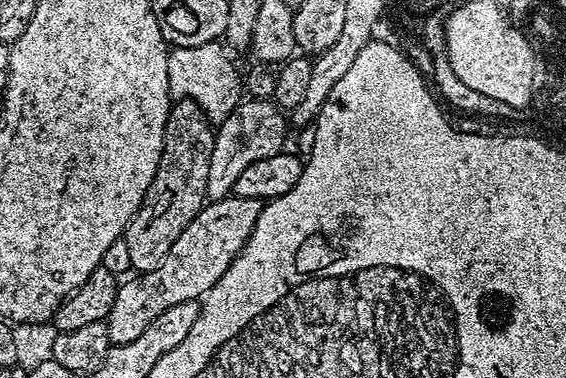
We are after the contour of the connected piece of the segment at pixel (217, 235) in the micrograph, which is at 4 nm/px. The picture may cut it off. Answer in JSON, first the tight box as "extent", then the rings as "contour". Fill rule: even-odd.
{"extent":[105,196,264,346],"contour":[[[234,196],[216,202],[208,201],[203,210],[189,220],[185,232],[177,236],[169,256],[165,256],[160,266],[148,274],[136,273],[131,276],[135,278],[128,277],[128,282],[124,281],[120,285],[113,308],[105,319],[112,343],[117,346],[129,344],[129,340],[137,340],[137,336],[141,336],[141,332],[145,332],[145,328],[149,328],[157,316],[161,316],[161,312],[185,300],[199,300],[206,296],[245,248],[264,205],[264,199],[261,198],[249,200]]]}

